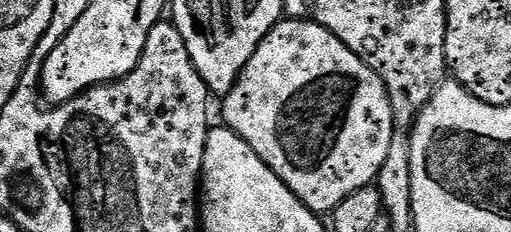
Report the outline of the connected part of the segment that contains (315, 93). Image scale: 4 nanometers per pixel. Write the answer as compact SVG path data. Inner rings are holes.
M282 19L278 21L277 26L259 43L255 55L251 55L247 67L243 69L239 79L231 87L231 91L224 94L222 101L225 101L221 105L221 117L225 120L222 121L224 128L239 135L239 139L246 141L251 147L251 151L255 151L255 155L259 155L259 159L263 159L263 163L267 163L267 167L271 167L271 171L275 171L275 175L279 175L283 184L310 211L318 215L332 214L333 209L339 207L339 203L343 203L343 199L347 199L347 195L351 195L351 191L359 191L364 185L374 184L383 167L383 159L387 159L387 151L391 151L393 112L383 79L379 75L375 75L375 71L371 71L371 67L367 67L367 63L363 63L363 59L359 59L359 55L355 55L355 51L351 51L346 45L339 43L339 39L335 39L335 35L331 35L331 31L327 31L327 27L319 24L315 19Z

